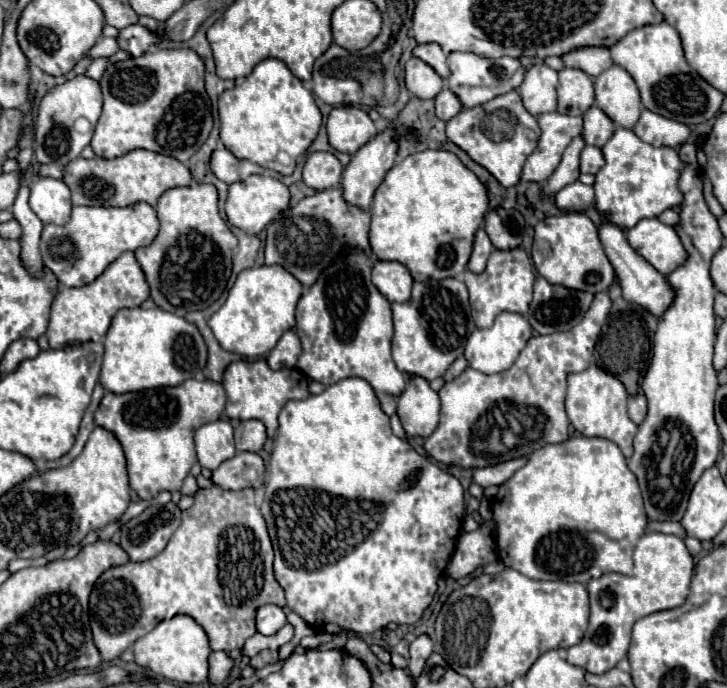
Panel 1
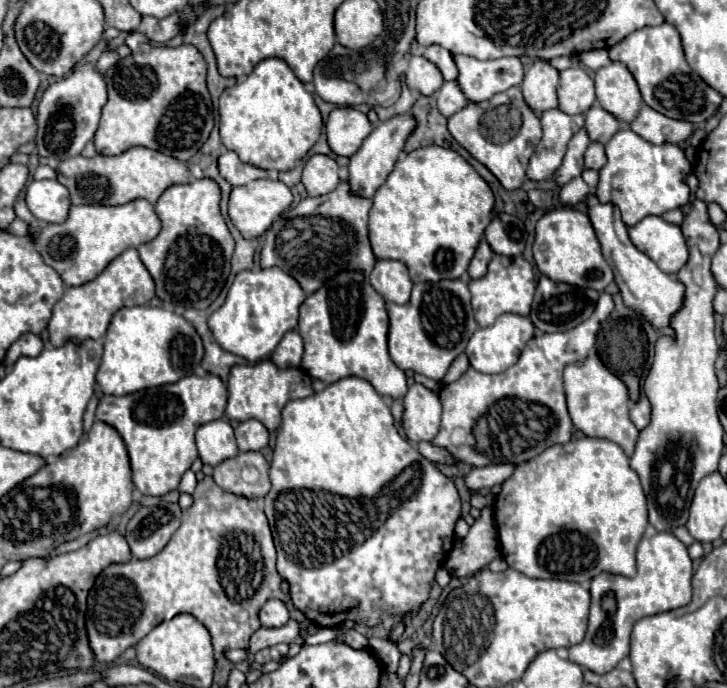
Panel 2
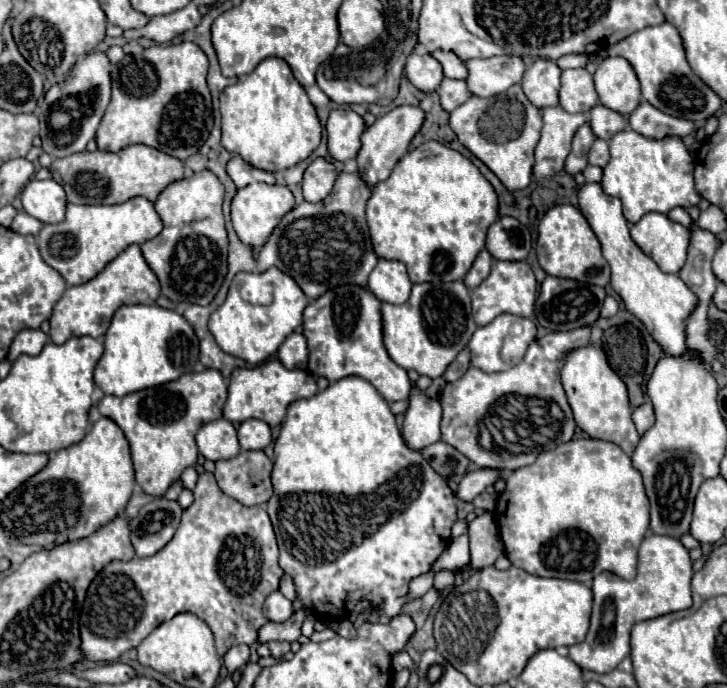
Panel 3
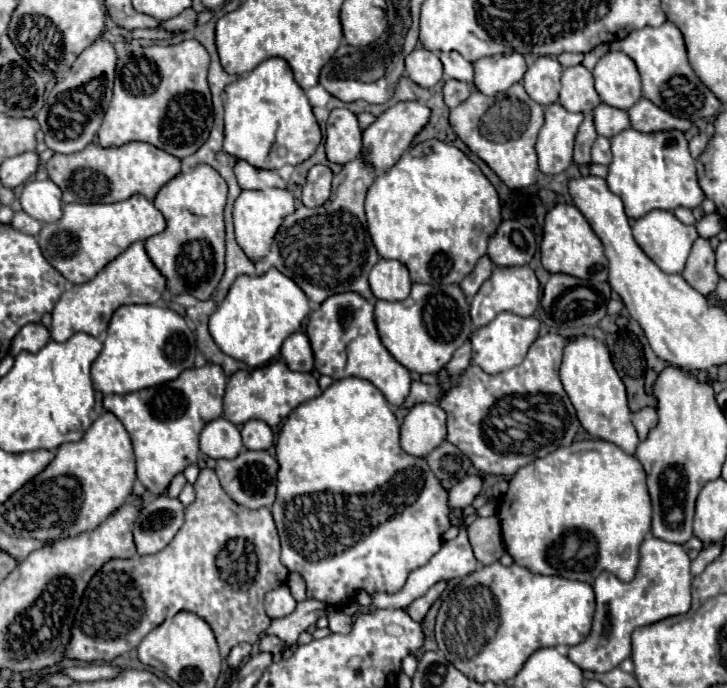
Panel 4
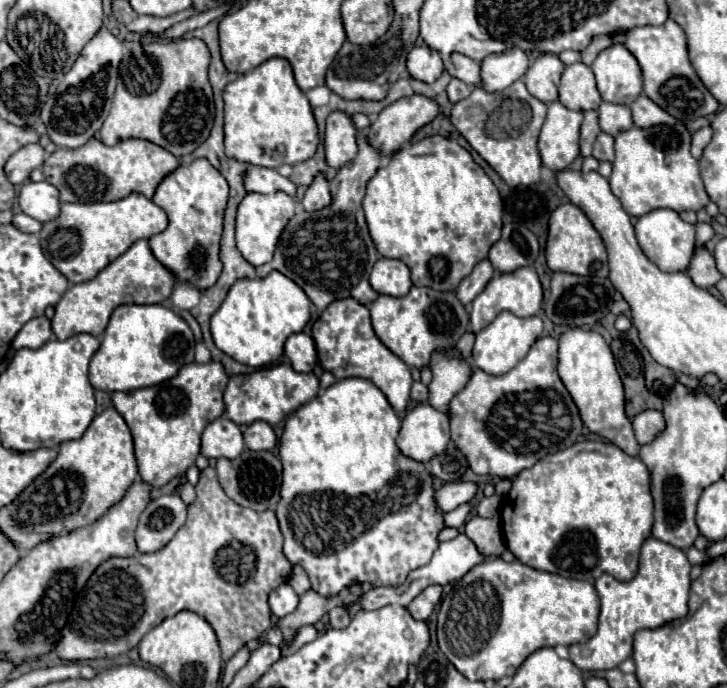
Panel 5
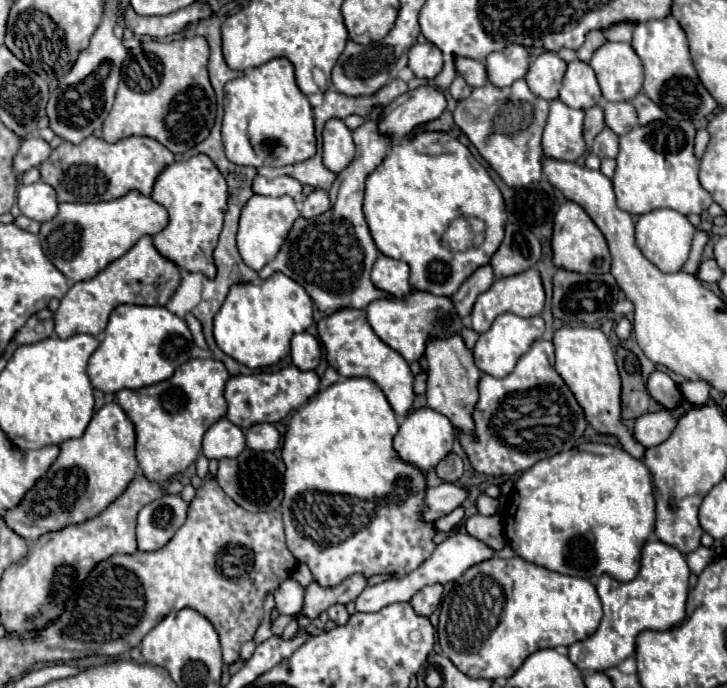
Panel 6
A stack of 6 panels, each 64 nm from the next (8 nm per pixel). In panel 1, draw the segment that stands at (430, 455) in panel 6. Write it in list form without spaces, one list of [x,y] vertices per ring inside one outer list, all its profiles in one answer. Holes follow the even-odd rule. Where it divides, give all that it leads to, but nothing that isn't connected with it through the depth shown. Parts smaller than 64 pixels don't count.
[[[410,378],[408,384],[406,384],[406,390],[398,396],[398,416],[400,416],[400,422],[404,426],[404,432],[408,436],[422,436],[422,438],[428,438],[436,426],[438,426],[438,420],[440,420],[440,398],[438,394],[428,386],[428,382],[424,378]]]

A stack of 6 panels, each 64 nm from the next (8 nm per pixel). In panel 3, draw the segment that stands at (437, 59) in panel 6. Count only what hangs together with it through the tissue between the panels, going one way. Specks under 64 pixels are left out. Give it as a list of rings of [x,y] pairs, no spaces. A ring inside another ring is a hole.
[[[410,54],[406,60],[408,80],[422,92],[434,92],[444,80],[440,62],[432,54]]]

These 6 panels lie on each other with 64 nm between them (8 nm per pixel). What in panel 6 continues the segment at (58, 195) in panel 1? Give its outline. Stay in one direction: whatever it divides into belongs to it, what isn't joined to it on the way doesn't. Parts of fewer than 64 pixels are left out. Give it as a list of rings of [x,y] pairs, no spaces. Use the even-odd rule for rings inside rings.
[[[44,182],[20,184],[18,188],[18,208],[24,216],[36,222],[48,222],[58,212],[56,192]]]

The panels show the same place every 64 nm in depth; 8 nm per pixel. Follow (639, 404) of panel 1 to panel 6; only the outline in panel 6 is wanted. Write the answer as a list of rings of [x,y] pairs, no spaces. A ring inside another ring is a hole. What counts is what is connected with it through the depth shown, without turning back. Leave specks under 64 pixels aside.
[[[660,410],[654,414],[642,414],[634,426],[634,438],[642,446],[652,448],[652,446],[658,446],[664,440],[668,440],[668,436],[674,432],[676,424],[678,424],[678,414],[668,412],[668,410]]]

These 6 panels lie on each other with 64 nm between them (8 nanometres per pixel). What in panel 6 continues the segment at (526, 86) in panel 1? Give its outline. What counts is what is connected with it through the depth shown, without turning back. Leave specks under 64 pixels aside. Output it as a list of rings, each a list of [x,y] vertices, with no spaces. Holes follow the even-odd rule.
[[[544,50],[532,64],[530,70],[526,74],[526,82],[528,88],[544,98],[544,100],[556,100],[558,98],[558,90],[562,84],[562,76],[566,72],[566,62],[556,54],[556,52],[548,52]]]

